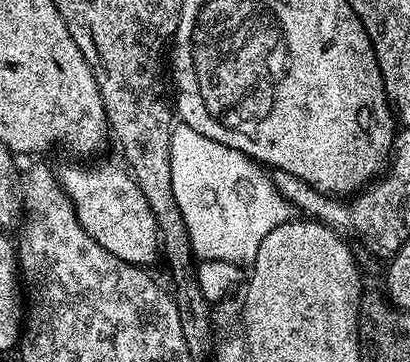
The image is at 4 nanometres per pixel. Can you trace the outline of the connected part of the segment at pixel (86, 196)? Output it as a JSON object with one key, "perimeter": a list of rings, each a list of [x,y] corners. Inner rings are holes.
{"perimeter":[[[85,162],[73,163],[77,164],[69,164],[59,172],[59,183],[72,202],[77,221],[83,226],[85,233],[95,238],[95,242],[99,242],[103,250],[115,254],[115,258],[128,264],[150,266],[149,264],[159,260],[159,237],[155,214],[151,214],[151,206],[147,206],[147,198],[143,198],[143,190],[139,190],[139,186],[128,171],[120,163],[117,163],[118,165],[93,164],[90,168],[85,165],[88,164]]]}

